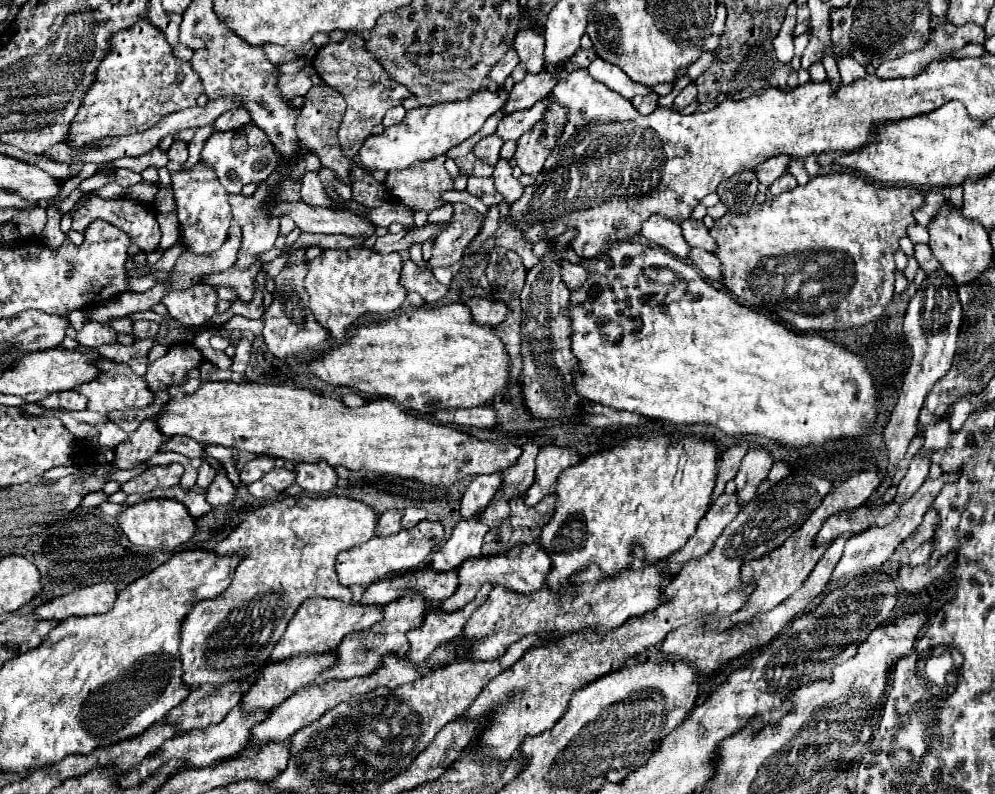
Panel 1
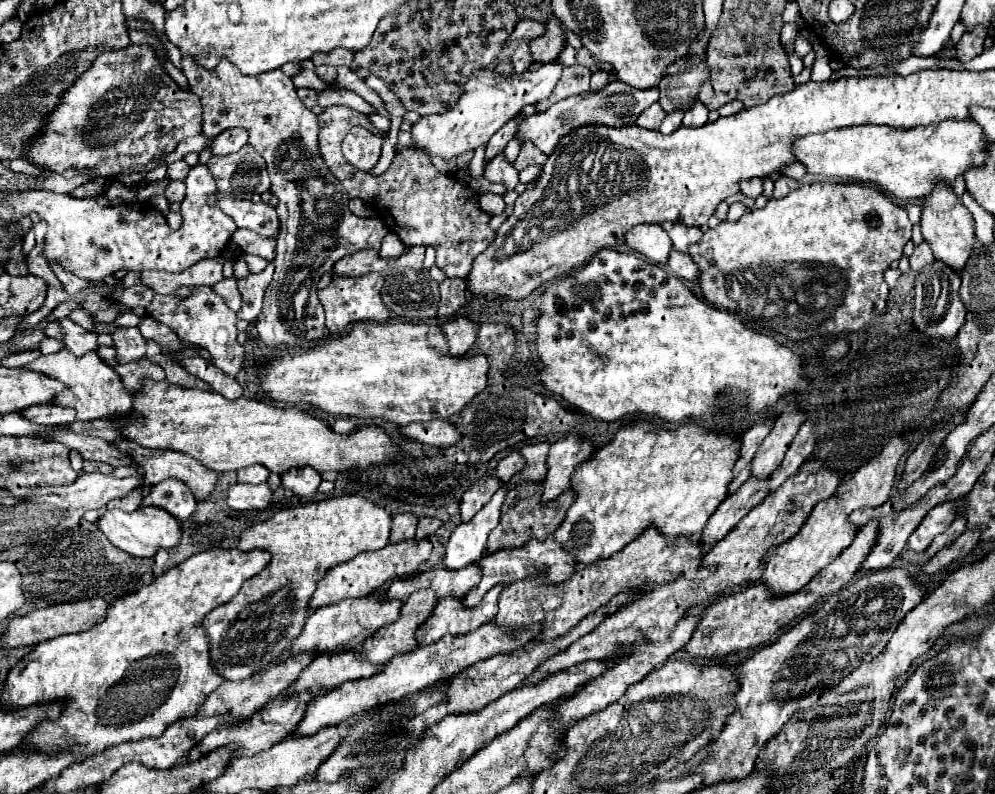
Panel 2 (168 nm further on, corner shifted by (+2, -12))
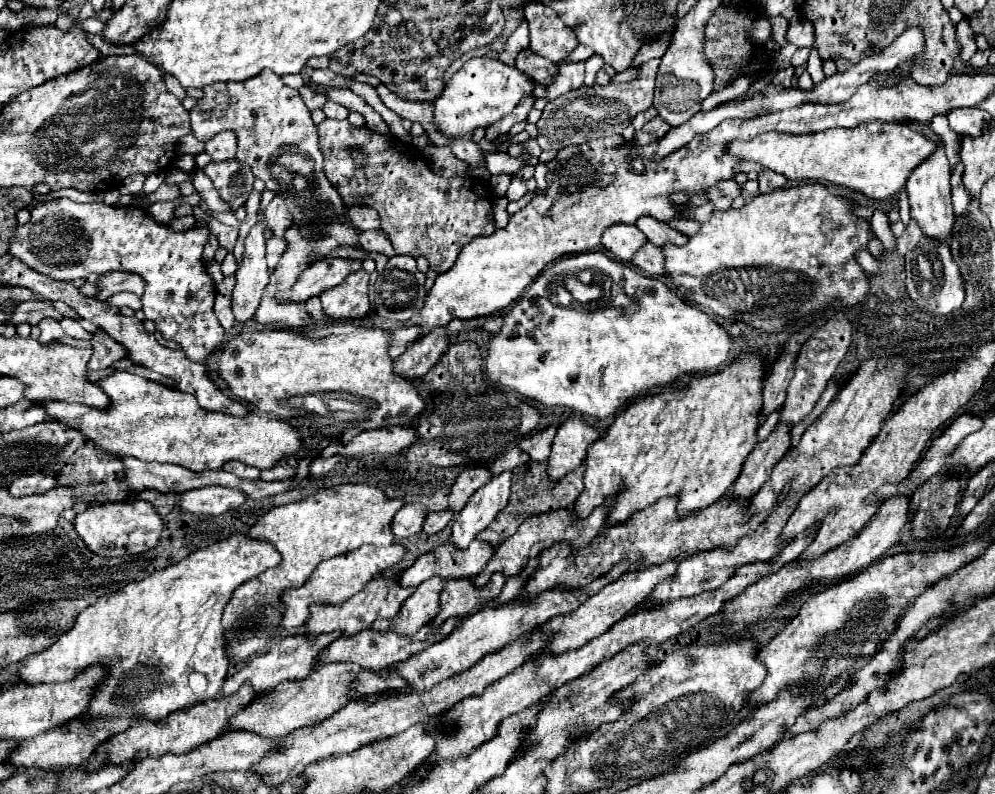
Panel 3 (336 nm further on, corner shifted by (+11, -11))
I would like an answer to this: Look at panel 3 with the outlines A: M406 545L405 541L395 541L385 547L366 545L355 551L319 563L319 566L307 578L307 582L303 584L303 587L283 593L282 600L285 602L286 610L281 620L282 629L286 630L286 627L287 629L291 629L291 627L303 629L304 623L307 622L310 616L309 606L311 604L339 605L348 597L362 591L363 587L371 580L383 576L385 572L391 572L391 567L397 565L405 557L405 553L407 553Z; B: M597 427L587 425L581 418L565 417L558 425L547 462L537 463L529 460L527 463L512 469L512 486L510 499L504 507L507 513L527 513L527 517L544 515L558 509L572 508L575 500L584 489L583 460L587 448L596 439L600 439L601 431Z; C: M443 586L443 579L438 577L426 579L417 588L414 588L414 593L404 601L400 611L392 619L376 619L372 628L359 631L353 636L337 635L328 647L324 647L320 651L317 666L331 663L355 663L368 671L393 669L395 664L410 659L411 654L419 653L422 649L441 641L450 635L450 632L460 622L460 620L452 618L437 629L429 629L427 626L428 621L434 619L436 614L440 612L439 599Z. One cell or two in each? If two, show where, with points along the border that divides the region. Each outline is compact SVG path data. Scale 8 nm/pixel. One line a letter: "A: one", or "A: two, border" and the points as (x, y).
A: one
B: two, border (546, 462), (546, 476), (553, 483), (577, 466), (581, 466)
C: two, border (426, 625), (421, 626), (410, 635), (398, 634), (392, 631), (380, 632), (371, 629)

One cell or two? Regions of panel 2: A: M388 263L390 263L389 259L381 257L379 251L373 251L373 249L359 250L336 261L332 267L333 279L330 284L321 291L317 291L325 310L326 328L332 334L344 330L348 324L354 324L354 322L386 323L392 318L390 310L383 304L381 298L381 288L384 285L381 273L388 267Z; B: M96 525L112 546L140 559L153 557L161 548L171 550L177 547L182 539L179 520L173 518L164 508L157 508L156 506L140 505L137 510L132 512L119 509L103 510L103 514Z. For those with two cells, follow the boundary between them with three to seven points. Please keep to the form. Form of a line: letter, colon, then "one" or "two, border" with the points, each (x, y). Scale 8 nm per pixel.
A: two, border (380, 273), (371, 271), (364, 275), (333, 277)
B: one

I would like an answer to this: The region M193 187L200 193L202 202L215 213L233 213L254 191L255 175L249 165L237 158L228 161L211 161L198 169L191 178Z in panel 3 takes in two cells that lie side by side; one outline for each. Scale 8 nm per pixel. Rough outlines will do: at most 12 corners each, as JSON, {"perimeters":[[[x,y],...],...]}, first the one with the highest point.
{"perimeters":[[[237,158],[202,170],[234,210],[254,191],[253,170]],[[198,169],[191,178],[202,202],[215,213],[233,213],[216,187]]]}

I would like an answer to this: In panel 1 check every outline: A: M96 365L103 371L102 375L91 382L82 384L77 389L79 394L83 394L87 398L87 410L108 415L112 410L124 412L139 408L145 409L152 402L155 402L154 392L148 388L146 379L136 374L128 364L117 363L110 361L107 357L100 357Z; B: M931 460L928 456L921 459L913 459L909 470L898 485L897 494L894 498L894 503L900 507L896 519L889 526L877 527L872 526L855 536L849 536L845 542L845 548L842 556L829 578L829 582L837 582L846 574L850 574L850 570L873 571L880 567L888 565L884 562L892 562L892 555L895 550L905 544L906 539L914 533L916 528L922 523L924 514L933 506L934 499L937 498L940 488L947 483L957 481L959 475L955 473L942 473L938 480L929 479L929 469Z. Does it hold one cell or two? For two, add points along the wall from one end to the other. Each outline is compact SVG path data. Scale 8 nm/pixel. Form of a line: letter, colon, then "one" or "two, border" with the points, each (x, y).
A: one
B: two, border (927, 477), (913, 492), (901, 507)

